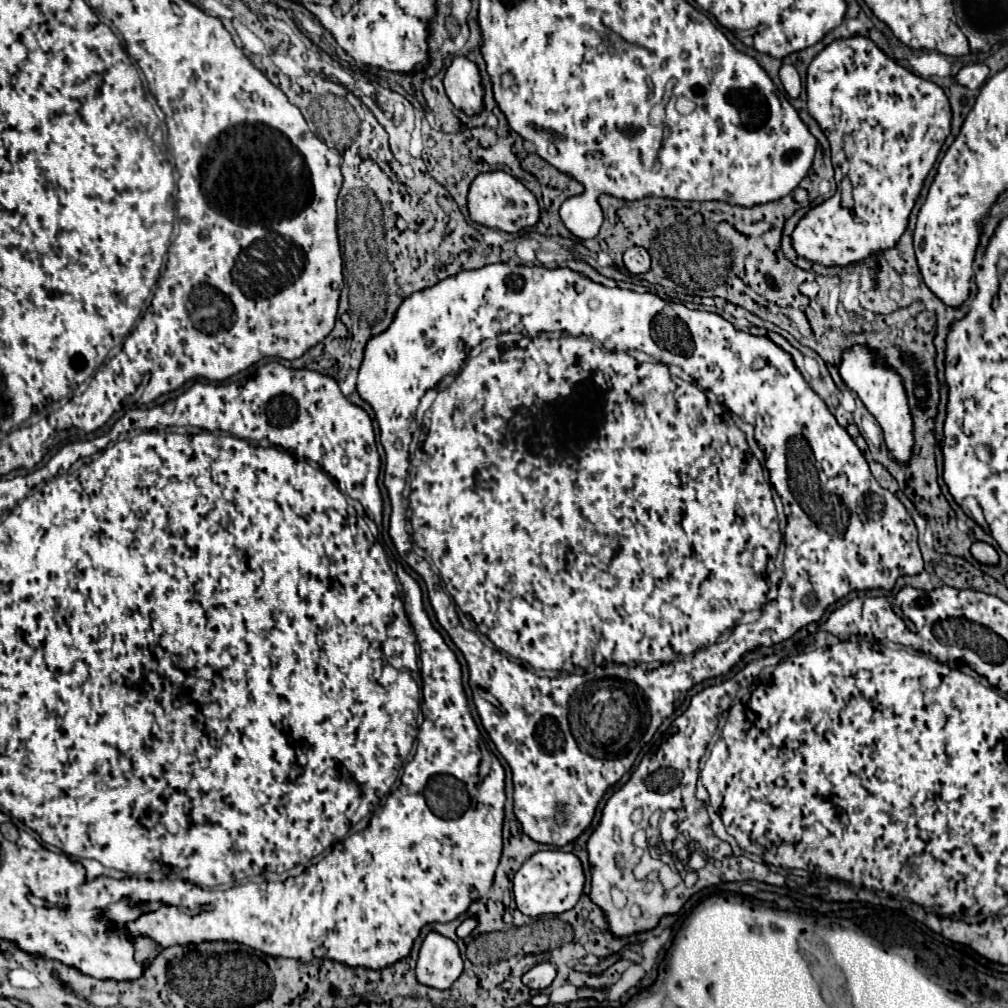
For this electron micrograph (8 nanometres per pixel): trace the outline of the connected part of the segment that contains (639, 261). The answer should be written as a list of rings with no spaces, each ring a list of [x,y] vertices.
[[[632,247],[624,253],[624,263],[632,275],[640,275],[640,273],[646,273],[650,269],[652,259],[644,247]]]

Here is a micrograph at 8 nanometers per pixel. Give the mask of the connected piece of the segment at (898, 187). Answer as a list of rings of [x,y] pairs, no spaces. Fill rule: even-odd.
[[[860,35],[836,39],[812,59],[806,73],[806,93],[808,113],[818,121],[820,129],[830,141],[838,189],[830,199],[812,207],[798,221],[792,231],[792,247],[800,257],[826,267],[846,267],[862,263],[892,249],[906,231],[908,217],[920,195],[924,179],[934,167],[938,153],[946,137],[950,135],[950,101],[936,83],[900,67],[896,61],[886,57],[870,39]],[[844,177],[852,181],[852,209],[842,205],[840,183]],[[854,217],[860,217],[862,221],[854,223]]]

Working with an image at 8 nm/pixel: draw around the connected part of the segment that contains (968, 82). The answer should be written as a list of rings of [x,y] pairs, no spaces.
[[[974,63],[974,65],[968,65],[964,67],[958,75],[956,75],[956,81],[968,89],[980,89],[984,85],[988,77],[988,67],[982,65],[982,63]]]

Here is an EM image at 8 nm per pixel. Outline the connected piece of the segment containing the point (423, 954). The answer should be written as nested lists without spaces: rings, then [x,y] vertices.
[[[430,931],[420,947],[418,963],[416,963],[416,977],[422,985],[434,989],[450,989],[452,983],[462,973],[462,957],[458,945],[436,933]]]

